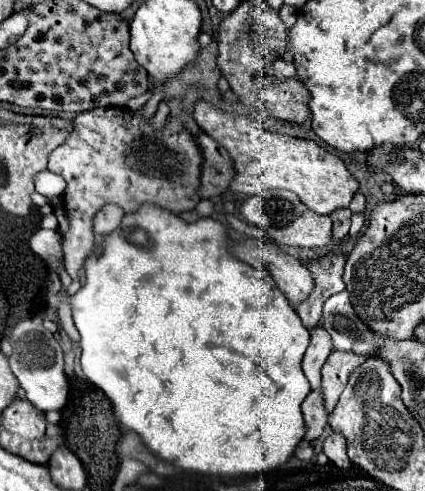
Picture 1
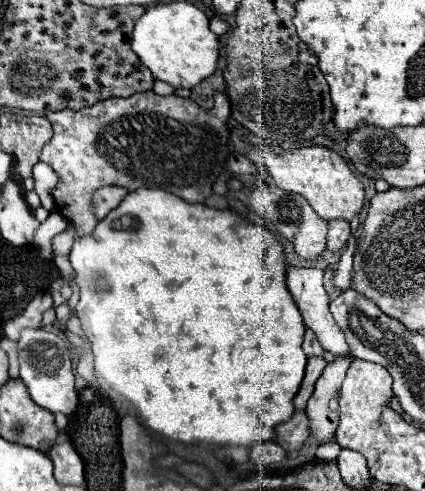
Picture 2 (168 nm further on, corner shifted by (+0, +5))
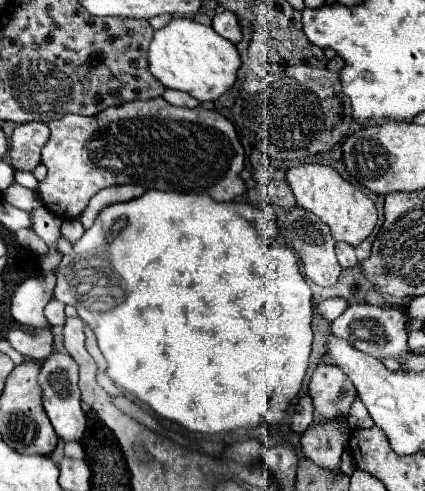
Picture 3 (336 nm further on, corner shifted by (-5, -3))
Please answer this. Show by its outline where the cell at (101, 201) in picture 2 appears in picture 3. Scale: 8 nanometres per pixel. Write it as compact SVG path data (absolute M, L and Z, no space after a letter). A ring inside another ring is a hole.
M125 184L125 186L111 186L111 188L105 188L105 190L97 192L97 194L91 198L89 206L85 208L85 212L81 214L79 220L81 220L81 224L83 224L85 228L89 228L89 226L95 222L97 214L99 214L105 206L115 204L115 202L133 200L133 198L141 196L143 192L145 192L145 188L139 186L139 184Z

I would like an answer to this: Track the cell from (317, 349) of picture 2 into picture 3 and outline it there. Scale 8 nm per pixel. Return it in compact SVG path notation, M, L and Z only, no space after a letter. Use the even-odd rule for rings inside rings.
M319 364L309 380L311 402L315 408L313 424L321 424L329 418L349 418L351 404L357 398L357 390L347 380L347 374L341 372L337 366Z

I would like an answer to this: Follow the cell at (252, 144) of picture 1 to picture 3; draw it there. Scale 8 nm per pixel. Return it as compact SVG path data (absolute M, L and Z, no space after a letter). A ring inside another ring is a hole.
M321 164L293 166L287 172L287 182L297 198L297 204L307 212L313 212L315 216L319 216L331 228L333 240L357 246L373 232L377 224L375 204L361 188L345 182L331 166L321 166Z

